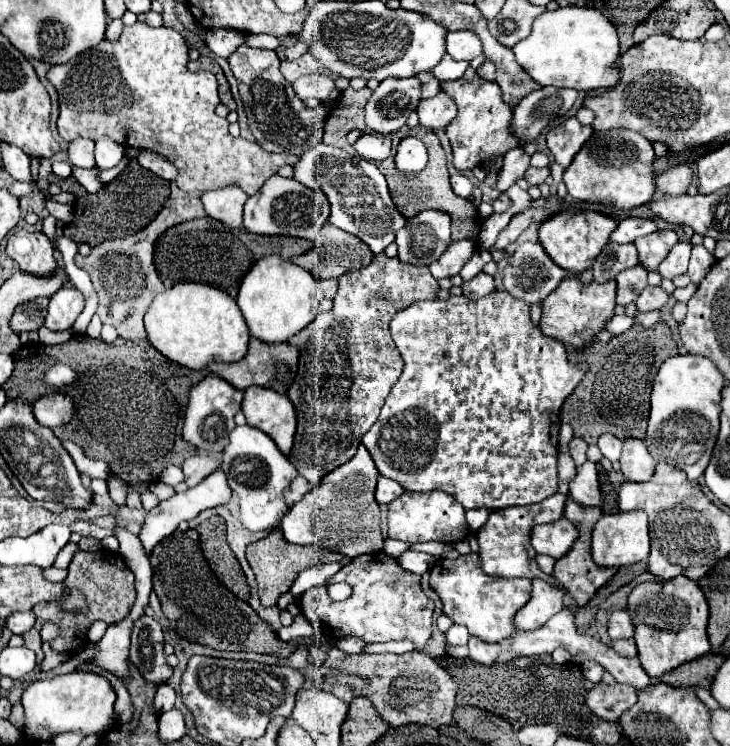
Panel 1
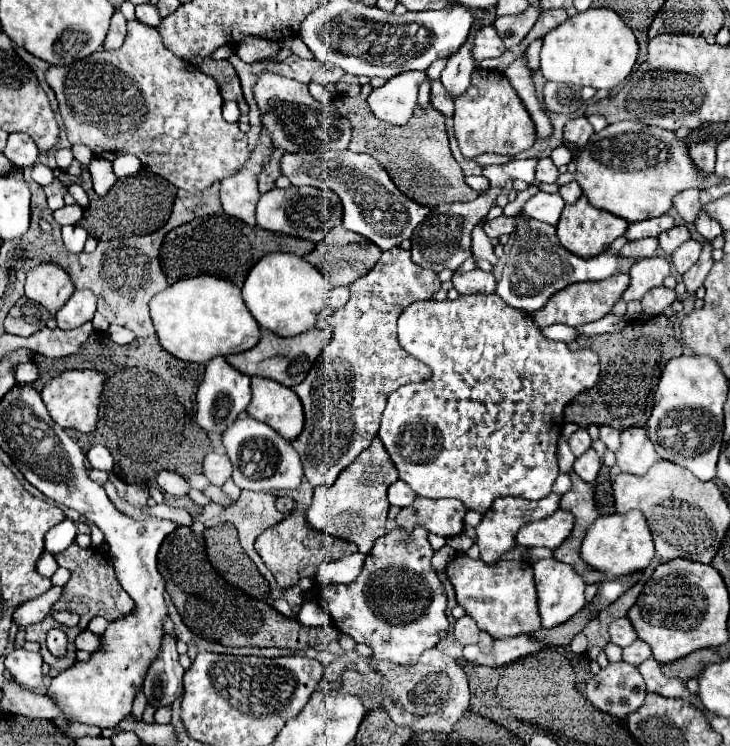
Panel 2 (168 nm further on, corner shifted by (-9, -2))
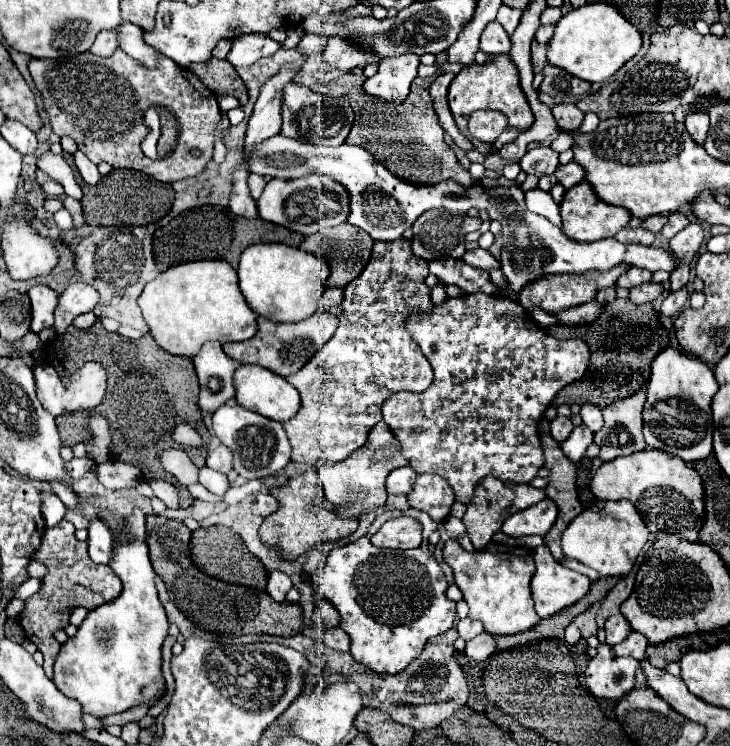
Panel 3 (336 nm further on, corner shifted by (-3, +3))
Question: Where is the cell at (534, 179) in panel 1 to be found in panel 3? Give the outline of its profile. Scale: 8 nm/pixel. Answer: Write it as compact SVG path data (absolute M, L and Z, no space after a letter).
M539 146L539 148L527 150L527 154L521 158L519 164L525 174L535 174L535 176L553 174L559 166L559 152L555 152L549 146Z

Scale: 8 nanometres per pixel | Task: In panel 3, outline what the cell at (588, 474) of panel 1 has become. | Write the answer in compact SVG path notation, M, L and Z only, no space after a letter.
M575 426L569 438L561 442L561 450L571 462L579 462L585 456L585 450L591 442L593 442L593 432L585 426Z

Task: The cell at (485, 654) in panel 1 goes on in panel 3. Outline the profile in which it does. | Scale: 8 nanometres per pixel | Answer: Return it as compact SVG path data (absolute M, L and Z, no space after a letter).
M465 618L465 620L459 620L457 624L457 631L459 636L467 641L469 638L474 638L475 636L484 632L484 627L482 622L478 620Z

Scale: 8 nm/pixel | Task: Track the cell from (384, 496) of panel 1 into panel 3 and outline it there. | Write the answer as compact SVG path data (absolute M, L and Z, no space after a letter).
M403 466L403 468L397 468L393 470L389 476L387 476L387 492L389 494L409 494L411 488L413 488L413 482L415 482L417 474L413 468L409 466Z

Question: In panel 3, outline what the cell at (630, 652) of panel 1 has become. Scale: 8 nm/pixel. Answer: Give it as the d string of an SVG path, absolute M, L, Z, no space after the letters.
M631 632L623 642L619 642L613 650L619 656L631 656L635 660L643 660L645 658L645 648L647 648L647 638L639 632Z

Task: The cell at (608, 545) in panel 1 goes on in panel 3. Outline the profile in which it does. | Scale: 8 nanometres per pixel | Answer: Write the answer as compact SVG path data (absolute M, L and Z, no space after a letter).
M597 500L591 508L583 510L579 516L575 516L569 522L569 526L565 528L565 532L561 536L561 548L567 558L579 560L581 564L597 570L601 576L621 576L623 578L635 566L635 560L637 560L643 544L647 542L647 536L649 536L649 530L645 526L645 520L641 518L637 508L629 500Z

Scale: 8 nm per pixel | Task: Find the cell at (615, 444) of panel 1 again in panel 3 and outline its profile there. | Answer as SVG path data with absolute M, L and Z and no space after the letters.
M583 404L583 406L581 406L581 418L583 418L583 424L585 424L589 430L597 432L597 428L601 428L601 420L603 420L601 408L597 408L597 406L593 406L593 404Z

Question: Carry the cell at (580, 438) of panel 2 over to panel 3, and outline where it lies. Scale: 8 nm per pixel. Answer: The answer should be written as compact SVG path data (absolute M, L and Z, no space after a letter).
M557 416L555 420L551 420L551 436L561 442L565 440L565 436L569 436L569 432L573 430L573 422L569 418L563 418L563 416Z

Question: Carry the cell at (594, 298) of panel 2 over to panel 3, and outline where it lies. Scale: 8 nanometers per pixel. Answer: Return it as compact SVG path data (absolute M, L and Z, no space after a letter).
M617 264L613 270L605 270L605 272L585 272L585 274L561 274L561 276L541 276L541 280L533 280L533 284L527 284L525 288L521 288L519 294L519 304L525 310L531 310L533 306L543 308L549 314L555 314L559 310L565 308L573 308L585 302L595 300L597 292L613 286L617 282L617 278L629 268L629 264Z

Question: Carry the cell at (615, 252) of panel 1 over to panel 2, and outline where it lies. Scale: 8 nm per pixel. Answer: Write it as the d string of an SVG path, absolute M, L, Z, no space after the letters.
M639 239L639 241L629 241L621 249L621 257L625 259L635 259L641 261L645 257L653 257L659 253L659 243L657 239Z

